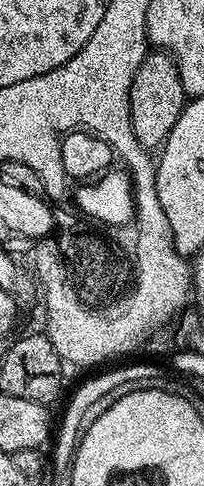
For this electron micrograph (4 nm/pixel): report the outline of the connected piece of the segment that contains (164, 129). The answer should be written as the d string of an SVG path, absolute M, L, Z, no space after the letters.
M164 51L148 52L134 75L130 89L130 119L133 133L144 149L153 151L166 142L185 106L186 97L174 59Z

